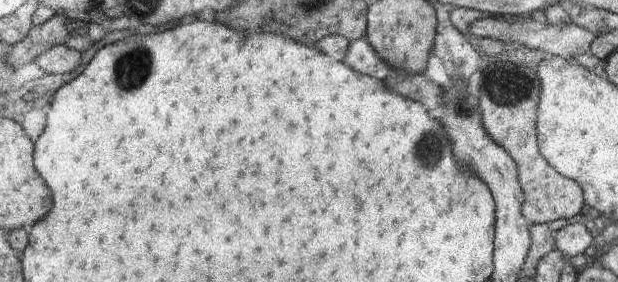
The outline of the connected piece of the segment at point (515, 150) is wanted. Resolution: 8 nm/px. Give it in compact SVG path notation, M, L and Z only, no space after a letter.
M513 56L489 61L479 91L486 134L513 159L524 191L523 214L532 225L572 218L580 214L583 204L583 192L578 184L558 174L538 152L535 114L540 92L535 69Z

